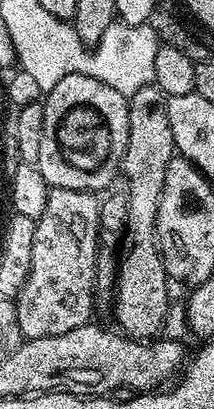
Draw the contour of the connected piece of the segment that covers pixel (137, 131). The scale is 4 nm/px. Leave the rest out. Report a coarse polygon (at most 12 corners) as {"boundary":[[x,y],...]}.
{"boundary":[[130,94],[127,234],[113,282],[128,339],[167,317],[155,216],[175,157],[167,97]]}

